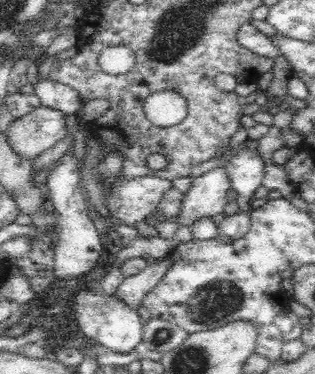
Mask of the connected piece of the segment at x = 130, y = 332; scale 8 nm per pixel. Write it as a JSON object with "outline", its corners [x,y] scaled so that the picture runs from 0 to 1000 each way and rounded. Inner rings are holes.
{"outline":[[[279,770],[241,781],[219,818],[222,845],[283,906],[302,906],[324,922],[324,936],[410,944],[451,912],[454,853],[435,840],[432,826],[416,826],[400,810],[384,807],[368,783],[340,791],[330,778]]]}

